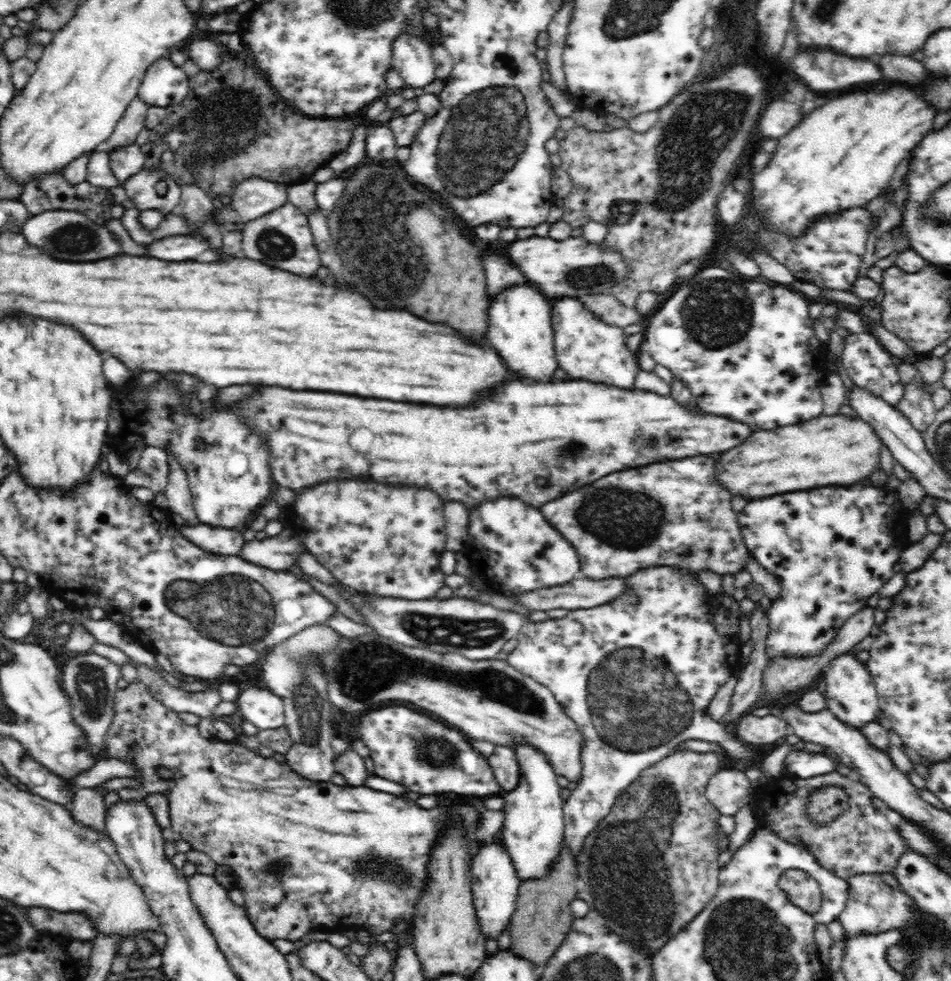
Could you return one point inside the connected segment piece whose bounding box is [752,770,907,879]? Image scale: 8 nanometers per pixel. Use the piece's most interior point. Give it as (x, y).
(861, 841)

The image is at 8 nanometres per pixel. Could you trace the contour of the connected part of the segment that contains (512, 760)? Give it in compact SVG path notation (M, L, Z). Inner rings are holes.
M495 746L494 754L488 757L488 762L493 768L496 780L504 792L514 790L520 782L520 773L518 773L518 761L515 750L506 746Z

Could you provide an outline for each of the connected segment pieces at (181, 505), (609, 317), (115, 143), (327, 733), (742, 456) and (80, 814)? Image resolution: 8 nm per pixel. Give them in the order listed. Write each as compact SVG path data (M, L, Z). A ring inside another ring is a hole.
M171 452L168 453L168 469L170 475L166 484L166 498L168 499L168 511L176 512L187 522L184 526L192 527L198 525L198 517L192 504L192 493L189 489L188 477Z
M593 294L579 298L588 310L605 323L624 329L630 324L638 324L642 315L635 307L624 306L613 294Z
M137 96L128 104L124 116L116 123L114 132L98 146L100 152L107 155L116 150L134 144L136 137L145 128L147 112L150 106L142 102Z
M312 625L306 627L297 638L286 639L271 646L262 662L262 684L266 684L266 689L281 698L284 727L294 742L283 756L294 771L314 782L328 782L336 773L336 756L331 741L335 737L332 726L338 709L329 702L328 678L325 678L322 667L308 666L304 664L304 658L326 654L328 650L334 650L339 641L340 634L328 625Z
M820 415L800 426L782 426L776 430L754 432L744 446L728 450L716 462L716 478L732 496L768 498L812 486L854 485L868 479L880 468L880 447L884 445L875 430L862 418Z
M75 788L70 804L70 812L74 820L88 825L89 828L106 833L107 808L104 796L104 791Z

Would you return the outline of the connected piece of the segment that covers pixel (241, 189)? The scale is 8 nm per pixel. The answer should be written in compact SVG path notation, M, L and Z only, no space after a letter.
M252 177L236 188L230 207L213 211L213 220L220 226L225 223L240 226L284 207L288 202L285 184Z

